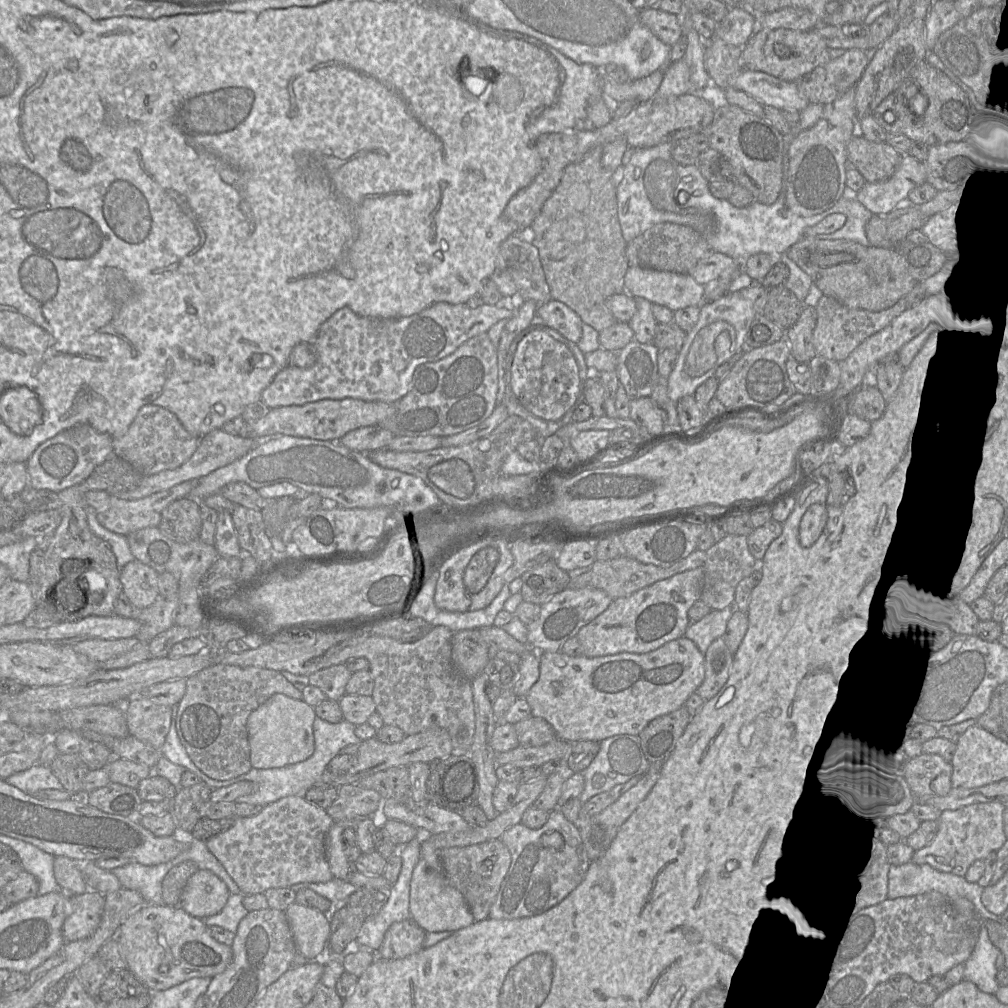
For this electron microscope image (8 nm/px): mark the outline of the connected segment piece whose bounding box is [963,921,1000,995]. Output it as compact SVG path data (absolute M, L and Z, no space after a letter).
M982 921L974 950L964 963L963 979L974 983L980 991L994 995L999 988L995 965L999 953L1000 950L990 941Z

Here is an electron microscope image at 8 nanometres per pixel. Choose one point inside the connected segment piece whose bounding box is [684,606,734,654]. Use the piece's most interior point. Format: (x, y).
(703, 632)

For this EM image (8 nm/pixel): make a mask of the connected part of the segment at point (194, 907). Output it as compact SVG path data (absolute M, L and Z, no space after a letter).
M198 870L187 881L179 907L193 917L205 919L218 914L230 896L227 885L213 872Z

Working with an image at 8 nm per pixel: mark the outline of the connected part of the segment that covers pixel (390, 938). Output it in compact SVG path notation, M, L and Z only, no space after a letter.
M412 919L393 923L384 935L376 957L396 960L411 956L424 947L426 932Z

